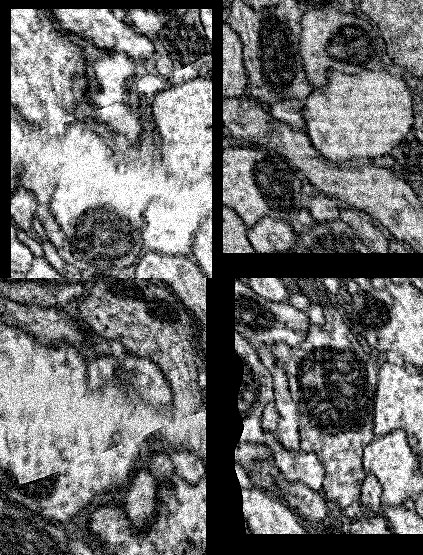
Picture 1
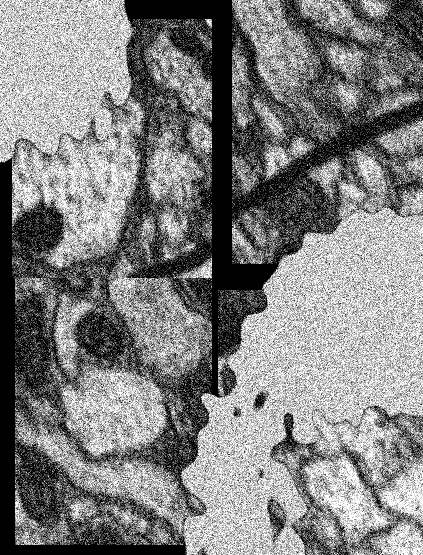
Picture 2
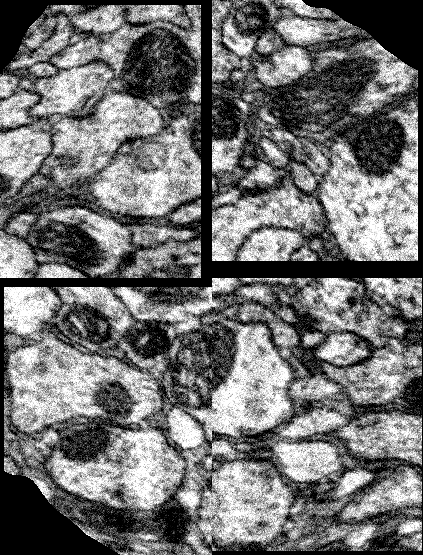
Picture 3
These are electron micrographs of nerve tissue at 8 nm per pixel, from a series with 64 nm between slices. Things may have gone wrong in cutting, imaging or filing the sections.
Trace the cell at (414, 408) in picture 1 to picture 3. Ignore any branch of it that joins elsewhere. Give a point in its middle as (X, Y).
(84, 148)

